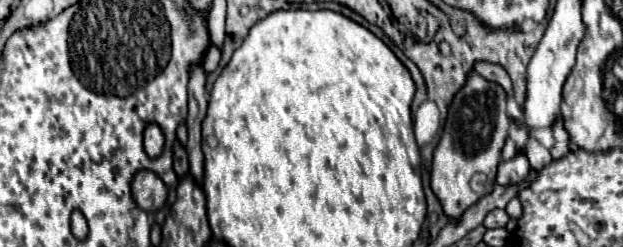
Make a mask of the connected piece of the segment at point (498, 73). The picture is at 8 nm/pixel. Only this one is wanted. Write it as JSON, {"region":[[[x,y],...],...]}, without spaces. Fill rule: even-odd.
{"region":[[[479,60],[479,62],[475,62],[475,72],[479,72],[483,78],[487,78],[487,80],[491,80],[491,82],[497,82],[497,84],[501,84],[503,88],[505,88],[505,92],[507,94],[511,94],[511,78],[507,76],[507,72],[503,70],[503,66],[499,66],[499,64],[491,64],[491,62],[483,62],[483,60]]]}

